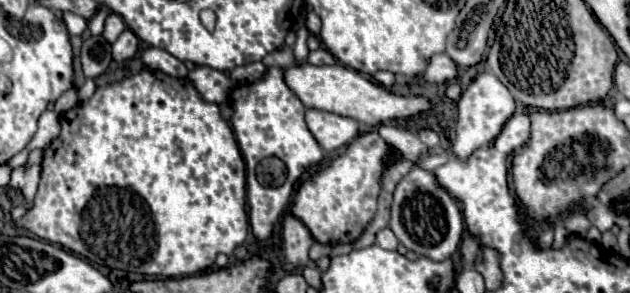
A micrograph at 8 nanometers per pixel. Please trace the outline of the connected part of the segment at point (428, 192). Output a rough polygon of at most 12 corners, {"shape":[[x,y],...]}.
{"shape":[[414,163],[390,229],[418,257],[446,261],[464,221],[436,175]]}

